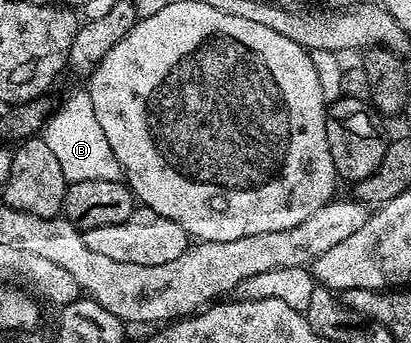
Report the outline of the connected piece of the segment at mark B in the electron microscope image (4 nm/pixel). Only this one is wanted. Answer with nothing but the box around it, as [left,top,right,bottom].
[42,90,122,182]

